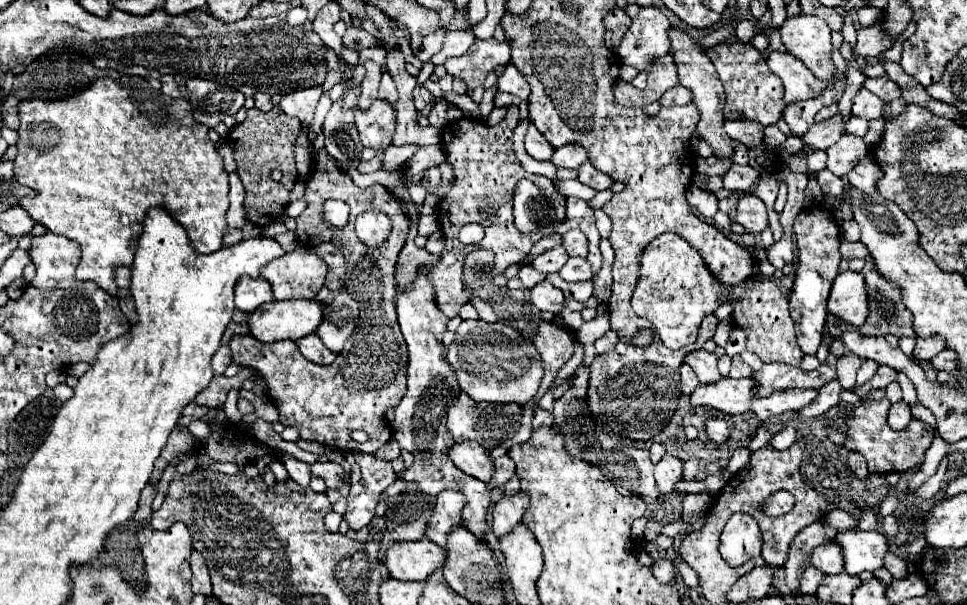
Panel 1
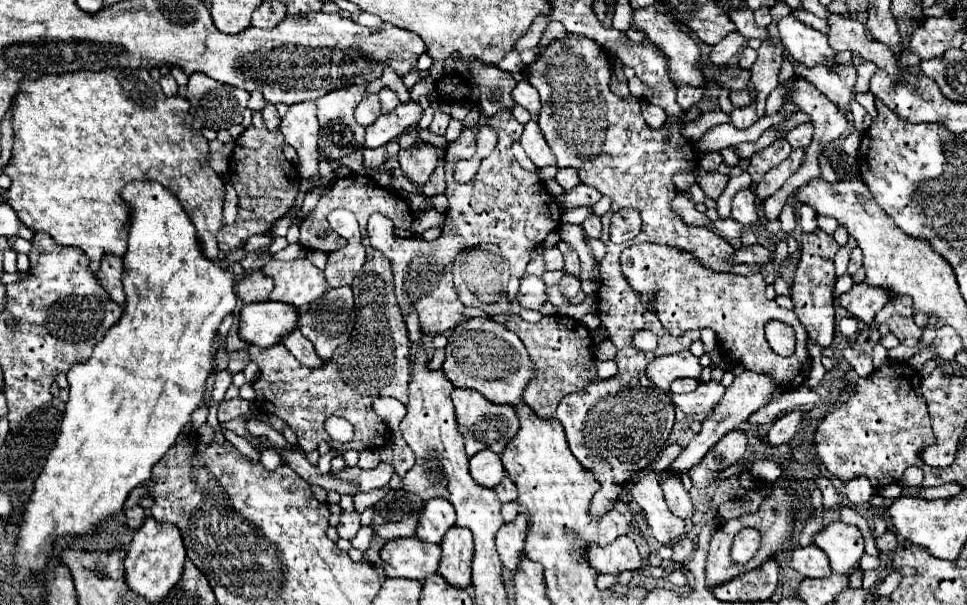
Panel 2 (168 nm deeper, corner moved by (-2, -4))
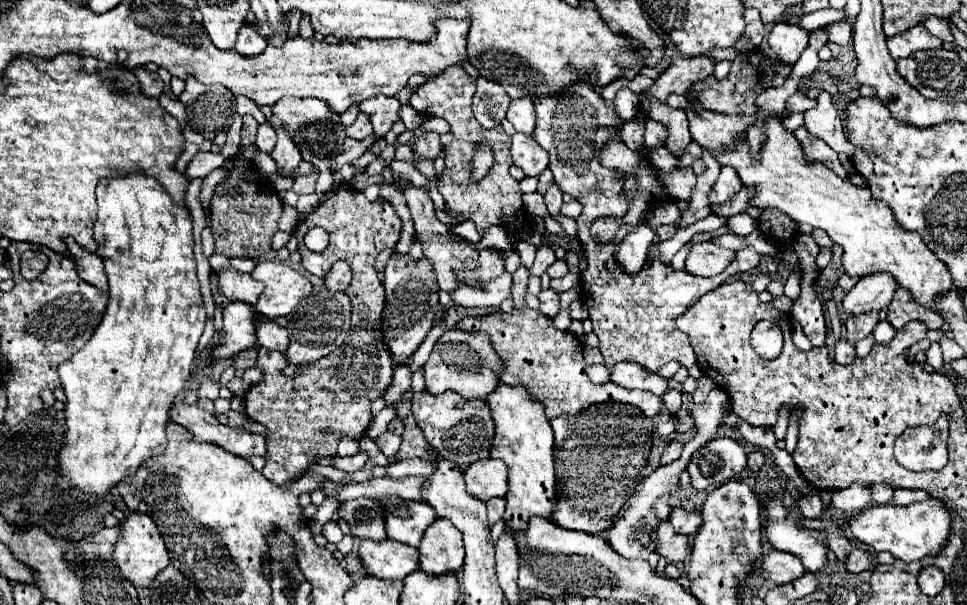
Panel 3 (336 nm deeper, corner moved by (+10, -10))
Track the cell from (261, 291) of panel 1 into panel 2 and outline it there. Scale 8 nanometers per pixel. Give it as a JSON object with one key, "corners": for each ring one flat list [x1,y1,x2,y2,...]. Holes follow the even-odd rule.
{"corners":[[253,270,235,284,235,290,243,304,265,302,269,300,269,292,273,290,273,280,265,276,261,270]]}

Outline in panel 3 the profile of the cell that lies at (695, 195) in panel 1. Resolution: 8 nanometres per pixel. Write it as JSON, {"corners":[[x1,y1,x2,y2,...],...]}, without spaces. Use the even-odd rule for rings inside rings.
{"corners":[[639,226,619,244,617,256,619,262,627,268,627,272,639,272,639,266,643,266,643,260,647,256,647,248,651,244,651,234,655,234,655,228]]}

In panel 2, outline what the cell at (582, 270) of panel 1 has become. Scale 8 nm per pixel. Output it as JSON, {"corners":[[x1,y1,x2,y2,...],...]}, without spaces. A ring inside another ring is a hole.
{"corners":[[567,274,567,276,563,276,561,282,559,282,559,290,561,290,561,294,567,296,567,298,577,296,577,292,581,290,581,282,579,282,579,278]]}

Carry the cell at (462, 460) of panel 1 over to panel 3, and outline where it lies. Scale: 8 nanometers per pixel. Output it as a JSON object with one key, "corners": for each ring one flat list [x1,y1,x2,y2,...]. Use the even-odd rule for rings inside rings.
{"corners":[[483,458,465,468,467,492,479,500,505,496,507,492,507,466,503,460]]}

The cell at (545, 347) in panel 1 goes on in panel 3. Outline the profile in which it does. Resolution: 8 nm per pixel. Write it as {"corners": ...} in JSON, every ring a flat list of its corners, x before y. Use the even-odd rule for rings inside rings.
{"corners":[[523,308,513,310,511,314,495,312,483,318,463,316,457,324,461,330,483,330,491,336,491,344,499,358,505,364,501,374,501,382,509,386,523,386,529,396,545,406,545,416,551,420,561,414,575,414,581,408,587,408,595,402,627,402,641,408,649,418,659,416,663,408,663,400,651,392,643,390,627,390,617,384,601,384,595,386,587,372,583,360,583,346,577,336,571,332,563,332,553,326,553,320,543,316,537,310]]}

